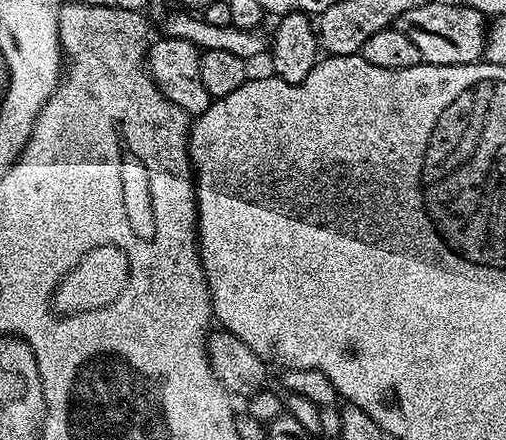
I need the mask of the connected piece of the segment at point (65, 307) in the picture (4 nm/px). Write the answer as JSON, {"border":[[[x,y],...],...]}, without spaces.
{"border":[[[103,241],[103,245],[91,245],[91,249],[83,249],[59,277],[55,277],[55,285],[51,285],[51,293],[47,293],[47,317],[51,321],[75,321],[75,317],[95,317],[95,313],[103,313],[103,309],[115,309],[115,305],[127,305],[123,297],[127,297],[127,289],[131,289],[131,277],[135,277],[135,265],[131,265],[131,253],[119,245],[119,241]]]}

